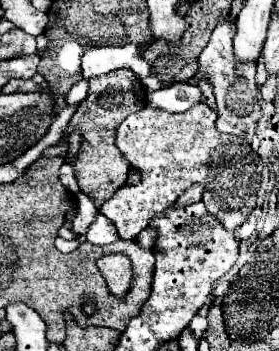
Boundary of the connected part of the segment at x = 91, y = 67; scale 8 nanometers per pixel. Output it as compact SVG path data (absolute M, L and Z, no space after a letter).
M128 43L124 47L90 47L82 57L82 77L90 79L116 69L132 69L138 79L150 75L150 65L136 55L138 45Z

